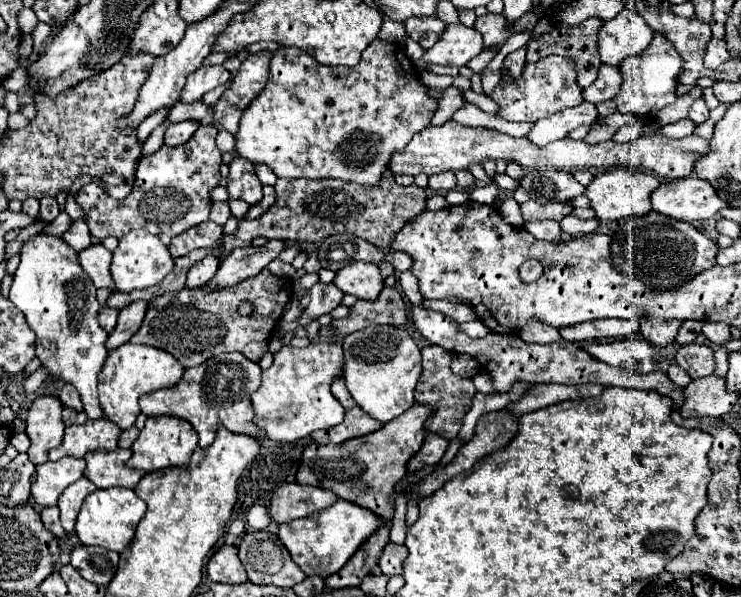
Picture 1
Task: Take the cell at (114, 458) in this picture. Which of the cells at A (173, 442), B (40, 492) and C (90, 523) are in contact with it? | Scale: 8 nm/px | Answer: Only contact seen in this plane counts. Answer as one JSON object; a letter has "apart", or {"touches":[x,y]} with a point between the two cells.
{"A":{"touches":[130,466]},"B":{"touches":[85,466]},"C":{"touches":[116,486]}}

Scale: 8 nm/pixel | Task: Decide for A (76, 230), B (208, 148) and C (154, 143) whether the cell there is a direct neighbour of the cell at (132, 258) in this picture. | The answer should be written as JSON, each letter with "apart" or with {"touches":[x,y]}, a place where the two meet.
{"A":"apart","B":{"touches":[147,232]},"C":"apart"}

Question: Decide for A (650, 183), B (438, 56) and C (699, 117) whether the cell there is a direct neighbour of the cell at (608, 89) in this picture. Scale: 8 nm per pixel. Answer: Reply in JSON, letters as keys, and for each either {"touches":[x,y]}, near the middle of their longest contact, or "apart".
{"A":"apart","B":"apart","C":"apart"}

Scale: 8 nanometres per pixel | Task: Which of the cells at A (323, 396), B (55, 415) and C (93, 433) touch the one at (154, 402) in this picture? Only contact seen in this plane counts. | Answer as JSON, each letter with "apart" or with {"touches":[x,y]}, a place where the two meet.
{"A":{"touches":[253,407]},"B":"apart","C":"apart"}

